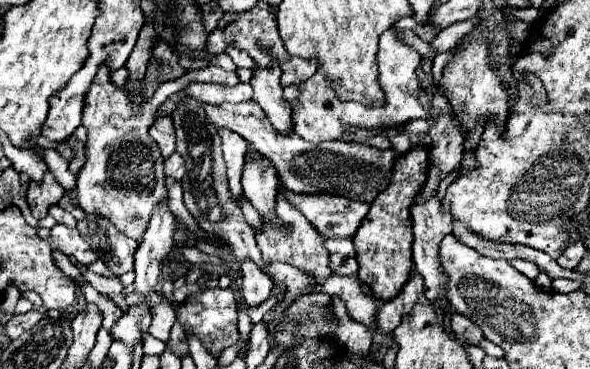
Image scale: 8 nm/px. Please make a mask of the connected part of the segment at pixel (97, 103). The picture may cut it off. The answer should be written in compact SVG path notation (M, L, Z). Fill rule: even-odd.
M103 66L93 78L83 100L83 126L89 130L87 162L77 176L77 204L91 214L111 218L115 228L129 238L143 242L151 210L159 198L167 198L163 156L149 136L155 112L163 102L157 92L147 104L133 104L123 88L111 82L111 68Z

